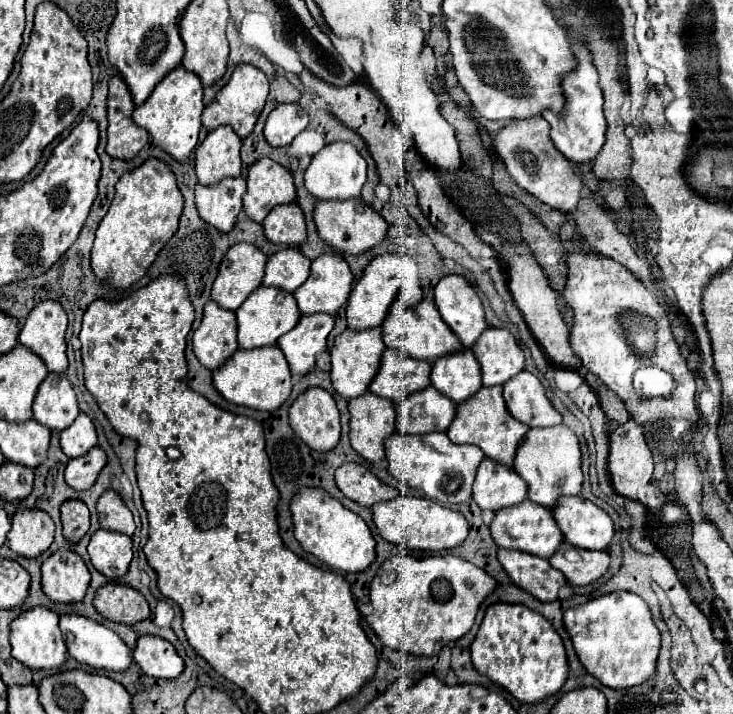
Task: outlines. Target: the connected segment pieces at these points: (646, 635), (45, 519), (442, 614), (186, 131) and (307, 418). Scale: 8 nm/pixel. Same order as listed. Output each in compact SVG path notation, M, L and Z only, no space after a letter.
M615 591L597 597L585 605L565 611L563 623L571 635L579 661L587 673L597 677L605 687L623 691L627 687L645 683L645 679L655 675L661 633L653 623L647 603L639 595Z
M19 509L11 519L7 545L25 559L41 557L53 543L55 525L45 511Z
M399 555L385 561L377 577L371 581L369 599L373 613L367 615L365 621L377 633L379 641L385 647L415 656L429 657L438 654L441 647L445 647L447 643L461 639L473 627L479 605L487 595L491 595L493 589L495 589L495 579L491 579L491 575L487 575L483 569L475 567L473 563L461 557L415 559L411 555Z
M177 67L177 71L171 71L167 79L163 79L155 87L155 95L151 95L143 105L135 107L133 121L147 129L151 135L151 143L155 147L161 147L165 153L169 153L175 161L187 163L191 151L197 145L199 129L201 129L201 111L203 111L203 85L197 75L191 75L183 67Z
M313 387L301 393L289 409L289 425L317 453L331 451L339 443L339 411L325 389Z

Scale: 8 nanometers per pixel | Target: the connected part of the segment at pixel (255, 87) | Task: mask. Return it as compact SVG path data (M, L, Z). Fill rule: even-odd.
M241 63L235 69L235 73L231 75L231 81L217 93L215 101L209 107L205 107L205 111L203 111L203 125L209 131L213 131L213 129L217 129L221 125L231 125L233 131L239 133L241 139L243 139L243 137L247 137L253 131L253 127L255 127L263 107L265 107L267 95L269 95L269 81L267 81L265 73L259 71L253 65Z

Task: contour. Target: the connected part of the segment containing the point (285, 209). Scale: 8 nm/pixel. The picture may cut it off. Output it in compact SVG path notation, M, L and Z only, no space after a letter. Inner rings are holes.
M297 203L277 205L263 221L265 235L271 243L299 247L307 239L305 231L305 215Z

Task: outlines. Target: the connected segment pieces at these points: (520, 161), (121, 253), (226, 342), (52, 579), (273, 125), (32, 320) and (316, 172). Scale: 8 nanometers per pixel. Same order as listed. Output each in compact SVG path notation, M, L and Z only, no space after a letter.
M543 117L511 121L495 135L493 145L497 155L503 159L509 175L517 181L519 187L559 211L573 211L577 207L581 199L583 181L573 171L573 163L563 153L559 153L553 141L549 139L549 125Z
M147 159L141 167L125 173L117 183L113 203L95 233L91 251L93 275L101 283L107 283L113 291L129 289L145 275L157 253L173 237L181 211L183 195L179 193L175 177L165 163Z
M209 301L203 311L203 321L193 335L195 357L209 371L215 371L223 367L237 349L235 313Z
M61 549L43 561L43 591L53 603L79 603L89 589L89 569L83 559Z
M277 105L267 117L265 139L271 147L285 147L307 127L307 121L307 113L299 105Z
M43 301L27 315L19 333L19 345L39 355L49 373L63 375L67 371L65 329L67 315L63 307L57 301Z
M331 143L325 145L311 161L311 165L305 171L305 187L307 191L317 197L319 201L347 201L357 199L361 195L361 187L367 179L367 163L357 153L357 149L351 143Z

